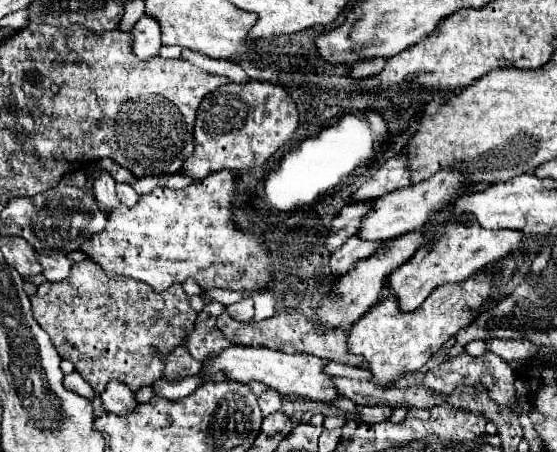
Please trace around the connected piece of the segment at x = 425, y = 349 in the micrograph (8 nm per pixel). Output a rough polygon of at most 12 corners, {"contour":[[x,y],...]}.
{"contour":[[491,274],[393,296],[347,336],[373,384],[419,370],[491,300]]}

